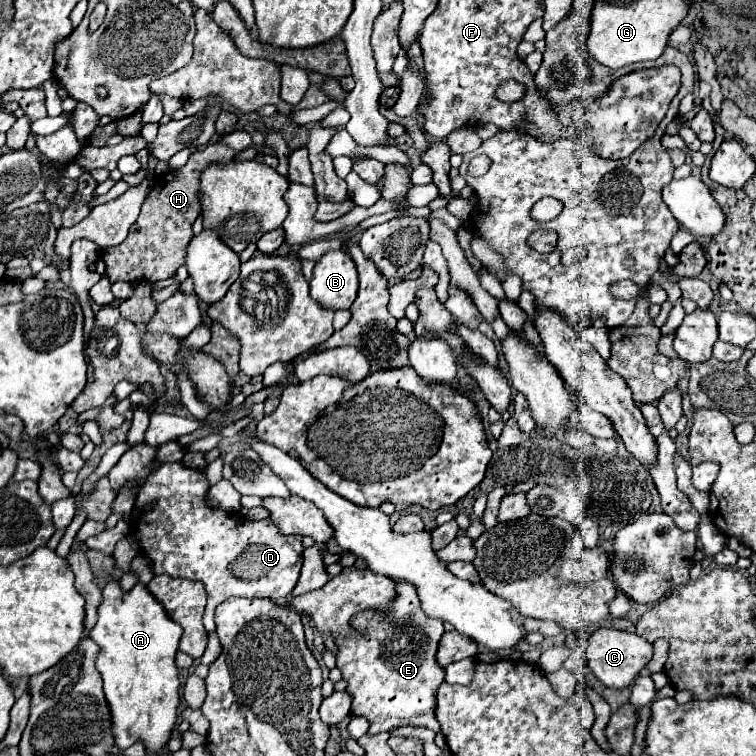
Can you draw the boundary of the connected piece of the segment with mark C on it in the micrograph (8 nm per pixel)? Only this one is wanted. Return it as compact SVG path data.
M599 627L595 633L589 637L589 647L587 647L587 663L593 671L593 675L607 687L623 689L633 683L637 673L647 665L647 661L653 657L653 645L641 639L635 633L625 633L617 631L611 627Z

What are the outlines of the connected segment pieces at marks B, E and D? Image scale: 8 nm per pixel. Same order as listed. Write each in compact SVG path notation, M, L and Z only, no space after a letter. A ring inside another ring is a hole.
M327 251L315 263L311 297L329 309L349 309L357 297L357 269L345 251Z
M395 581L395 585L397 597L385 613L369 609L351 617L349 623L361 637L333 639L337 647L337 667L349 683L347 691L353 695L351 717L365 717L371 723L369 735L403 725L423 725L437 733L435 697L445 679L445 669L437 665L437 645L445 633L443 621L423 613L417 589L407 581Z
M139 443L133 449L129 449L109 473L109 481L115 491L119 491L119 487L125 481L141 483L135 505L139 509L145 507L147 511L138 512L135 520L139 522L135 524L133 531L139 535L139 545L141 545L143 553L151 559L153 573L155 575L165 573L169 577L179 577L179 579L193 579L193 581L201 581L205 585L207 607L205 607L205 615L203 615L203 627L207 631L215 629L213 617L215 617L217 605L229 597L249 597L249 599L259 597L259 599L273 599L273 601L285 599L293 591L293 587L299 579L301 565L303 565L301 537L299 535L289 535L289 537L279 535L279 531L271 519L251 521L245 517L235 517L235 513L227 513L221 509L209 509L205 503L205 495L209 491L209 483L207 483L205 475L195 469L185 467L183 463L163 463L157 469L153 469L155 451L157 451L157 447Z

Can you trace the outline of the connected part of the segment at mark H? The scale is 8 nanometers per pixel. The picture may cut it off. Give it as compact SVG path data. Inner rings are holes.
M209 143L205 149L193 153L189 161L179 169L179 175L165 173L159 177L157 185L149 191L141 205L139 219L130 227L127 239L103 251L103 261L107 265L105 273L111 283L115 281L161 281L175 275L175 271L185 263L187 245L193 237L193 223L199 215L199 175L211 163L233 161L235 151L223 143Z

